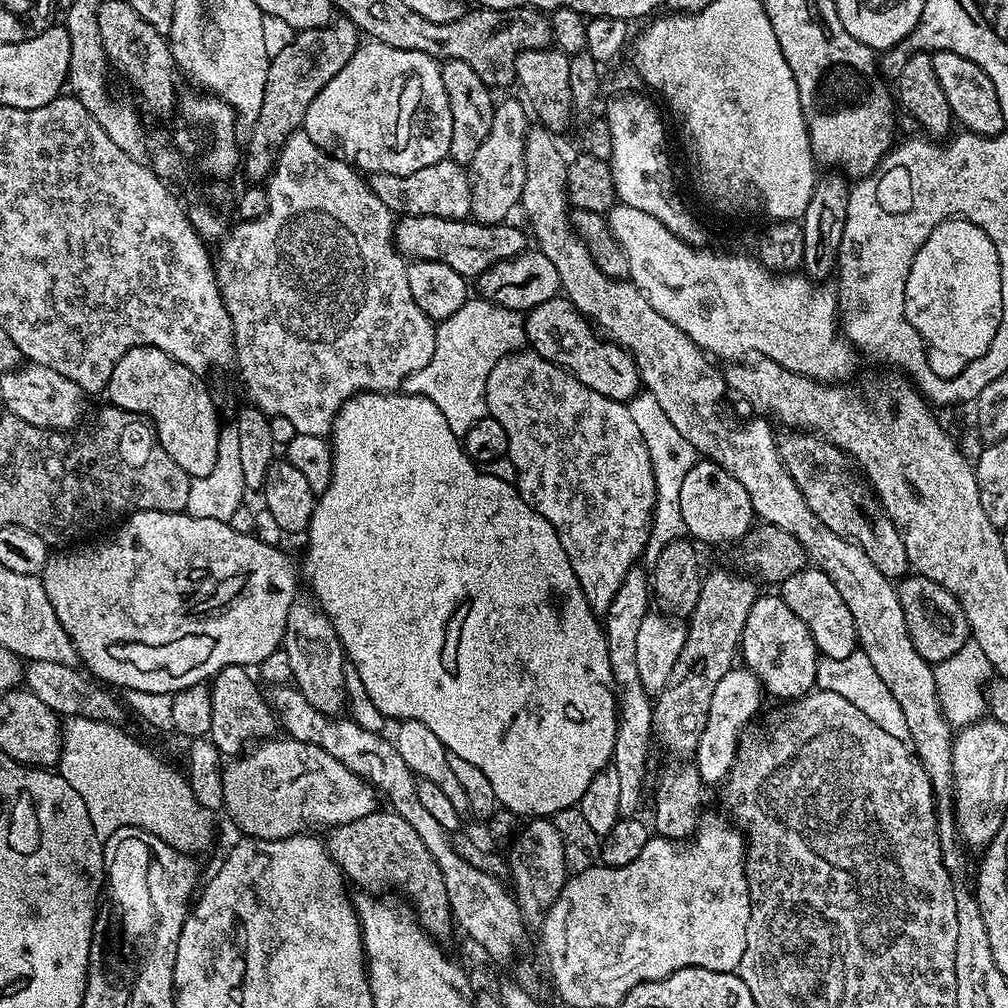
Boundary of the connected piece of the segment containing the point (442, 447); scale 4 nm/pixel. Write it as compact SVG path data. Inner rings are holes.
M400 390L395 392L360 392L356 396L351 396L340 407L330 433L330 479L327 481L326 487L328 489L324 493L322 491L319 493L316 509L311 522L308 524L306 533L308 553L304 556L304 572L308 575L309 582L312 583L313 593L311 592L311 595L320 605L320 609L332 619L336 637L343 644L347 659L351 663L352 660L356 663L353 664L354 670L362 678L362 684L366 686L366 692L370 694L370 700L378 706L380 713L386 718L392 719L393 716L393 721L396 722L417 720L430 726L430 730L434 730L434 734L438 734L438 738L449 752L458 754L458 758L466 758L466 762L474 762L474 766L478 766L482 770L482 774L486 774L486 778L490 778L490 786L494 786L497 805L509 810L517 817L551 818L558 810L579 805L591 780L610 764L612 758L618 715L616 707L617 684L610 668L610 654L606 644L604 625L598 619L597 613L593 612L592 607L588 605L586 593L582 590L582 586L574 574L574 566L570 566L570 558L566 558L566 550L562 550L562 542L558 538L554 526L550 526L550 522L546 522L546 518L542 518L542 514L538 514L521 498L520 490L515 483L508 483L502 478L496 478L493 474L484 472L481 465L477 464L475 460L471 460L467 450L464 449L461 437L456 436L454 430L450 430L450 422L446 422L446 414L442 414L442 410L438 410L438 406L430 398L419 396L414 392Z

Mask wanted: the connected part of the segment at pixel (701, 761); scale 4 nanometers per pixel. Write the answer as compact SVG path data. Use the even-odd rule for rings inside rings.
M734 666L726 672L725 677L714 686L707 711L706 727L702 730L698 746L694 753L694 763L705 785L721 783L728 777L728 772L738 755L742 728L753 718L764 699L763 683L760 678L746 666Z

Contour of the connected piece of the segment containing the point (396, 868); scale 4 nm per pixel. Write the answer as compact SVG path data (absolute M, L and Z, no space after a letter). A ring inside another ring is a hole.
M391 810L371 812L354 822L331 829L326 836L326 847L340 871L351 883L353 880L362 887L360 889L372 894L383 893L383 888L397 888L405 892L412 903L411 911L416 923L429 936L444 942L452 928L454 932L450 898L446 894L442 870L438 870L434 854L430 854L418 830L414 830L406 818Z

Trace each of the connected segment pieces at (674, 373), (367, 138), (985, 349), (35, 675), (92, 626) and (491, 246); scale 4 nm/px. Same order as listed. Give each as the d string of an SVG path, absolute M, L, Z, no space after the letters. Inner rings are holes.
M534 126L529 129L527 144L524 147L526 180L523 183L520 206L521 209L524 208L535 243L536 240L540 243L537 244L539 252L554 262L554 267L558 270L560 287L566 299L579 312L583 313L607 339L615 340L617 344L632 353L636 369L640 372L641 385L650 394L654 394L654 398L658 398L658 406L662 406L662 410L666 410L666 418L670 418L670 422L682 433L682 438L686 438L686 442L690 442L690 446L694 446L701 457L712 460L715 464L720 464L730 474L734 474L734 478L738 478L738 482L742 482L746 494L750 494L753 513L763 523L778 526L782 530L786 530L786 534L794 534L794 538L798 538L804 548L807 549L811 563L823 570L830 578L830 582L834 582L834 586L838 586L838 594L842 594L842 602L846 602L850 614L854 614L858 648L866 654L867 658L870 658L879 677L889 687L898 705L901 706L902 713L906 714L915 756L920 759L926 774L930 778L932 795L936 802L936 830L940 834L940 849L942 850L944 865L953 877L960 878L968 860L964 857L965 845L956 830L954 793L952 791L952 783L954 782L954 774L952 773L954 728L948 723L943 710L940 708L939 688L935 684L933 665L918 654L911 641L910 631L907 630L906 614L903 612L902 603L899 601L897 585L886 574L882 574L877 566L874 566L869 555L866 554L860 544L856 544L854 540L848 540L844 536L839 536L834 530L830 530L830 527L826 526L826 523L814 514L814 510L810 510L810 506L806 504L806 498L802 496L802 490L798 488L794 478L790 476L782 462L777 433L772 433L771 426L773 427L773 425L764 418L756 418L760 420L739 420L738 417L731 416L724 409L726 381L723 371L719 367L716 369L708 361L711 360L709 353L698 347L682 330L678 330L678 326L674 326L674 322L662 318L662 314L658 314L658 310L654 310L654 306L650 306L650 302L642 294L642 290L635 284L627 279L616 280L613 276L607 276L598 267L587 245L584 244L583 237L576 232L571 224L567 178L569 163L567 157L564 158L555 140L557 139L547 128Z
M375 42L361 43L354 58L322 86L314 102L310 102L302 125L310 142L364 174L414 174L414 170L422 170L422 166L434 166L434 162L449 159L451 129L450 102L446 86L442 86L440 64L421 52L398 50Z
M940 216L928 236L916 244L912 260L908 260L908 272L904 272L904 288L900 288L900 312L904 312L904 324L916 332L920 340L920 356L928 364L928 372L936 380L960 380L976 360L984 360L1004 328L1004 264L1000 264L1000 252L996 252L996 240L972 220L972 216Z
M30 660L27 661L24 670L23 683L26 685L27 691L32 692L34 698L38 698L38 702L46 702L46 706L50 706L61 717L86 716L107 724L123 725L126 708L121 697L119 700L115 696L117 693L111 687L97 682L87 671L79 672L78 669L80 668L62 662Z
M158 510L134 512L116 530L117 532L109 540L102 541L97 548L92 544L85 543L83 546L76 546L71 550L57 551L60 552L57 556L56 553L49 555L42 573L44 589L54 606L54 614L58 614L58 622L62 622L66 634L70 634L79 659L82 662L84 660L87 671L97 681L127 691L175 694L182 691L183 688L194 686L195 683L211 681L212 677L226 666L235 664L259 666L262 658L274 654L281 647L286 626L286 614L290 614L290 606L298 599L296 568L294 565L288 564L288 556L282 549L275 548L274 545L267 544L264 540L259 540L259 535L239 532L227 523L216 521L214 518L189 516L187 511L173 514Z
M401 216L394 224L394 239L397 250L405 257L437 260L458 270L458 274L466 278L477 278L488 267L502 260L514 259L529 247L529 233L508 223L482 224L475 218L451 220L433 216Z

